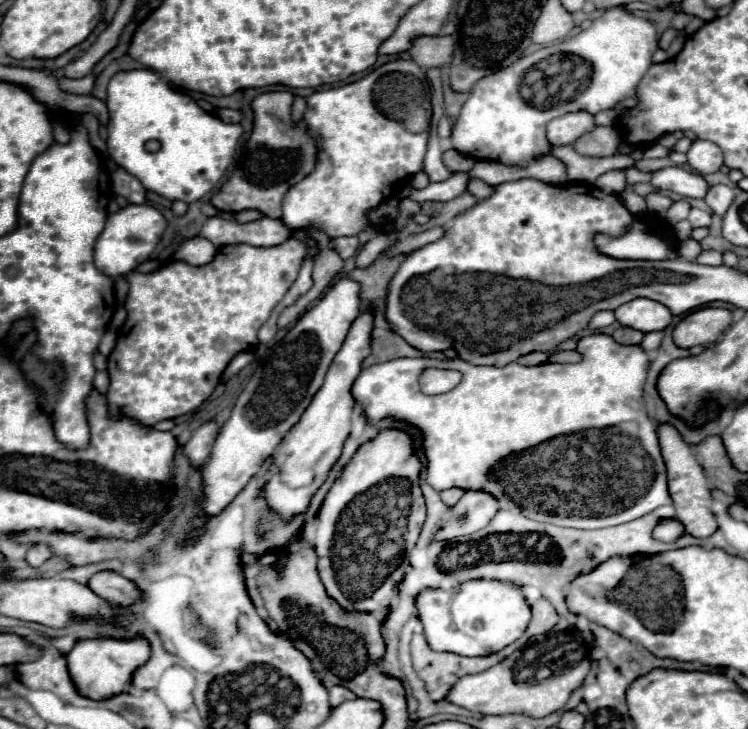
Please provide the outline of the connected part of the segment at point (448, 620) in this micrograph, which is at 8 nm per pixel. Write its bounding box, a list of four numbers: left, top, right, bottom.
[416,579,530,657]

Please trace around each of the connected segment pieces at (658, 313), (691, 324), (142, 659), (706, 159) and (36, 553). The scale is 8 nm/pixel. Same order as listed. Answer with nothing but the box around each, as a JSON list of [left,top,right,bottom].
[[616,297,672,333],[672,307,732,347],[66,639,150,701],[686,139,724,175],[26,543,52,567]]

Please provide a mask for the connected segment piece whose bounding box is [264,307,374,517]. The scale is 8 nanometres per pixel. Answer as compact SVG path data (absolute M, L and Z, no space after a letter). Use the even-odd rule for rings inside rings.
M368 307L352 323L342 349L336 353L326 373L324 385L320 387L320 391L316 393L316 397L312 399L300 421L292 427L288 437L282 441L280 453L274 455L276 471L264 487L264 497L282 517L290 517L306 511L310 497L326 481L332 465L338 461L342 453L342 445L350 435L352 409L356 405L352 397L352 385L362 371L364 359L372 351L370 347L372 329L374 329L374 311Z

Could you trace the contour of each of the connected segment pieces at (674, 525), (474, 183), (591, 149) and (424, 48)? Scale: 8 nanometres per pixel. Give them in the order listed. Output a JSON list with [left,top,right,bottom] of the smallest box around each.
[[654,519,684,541],[466,179,494,199],[572,127,622,157],[410,37,454,69]]

